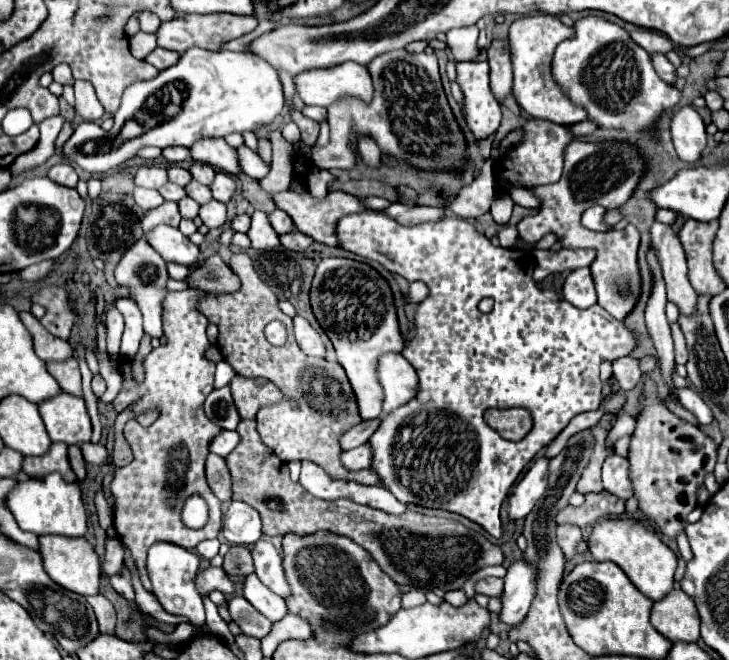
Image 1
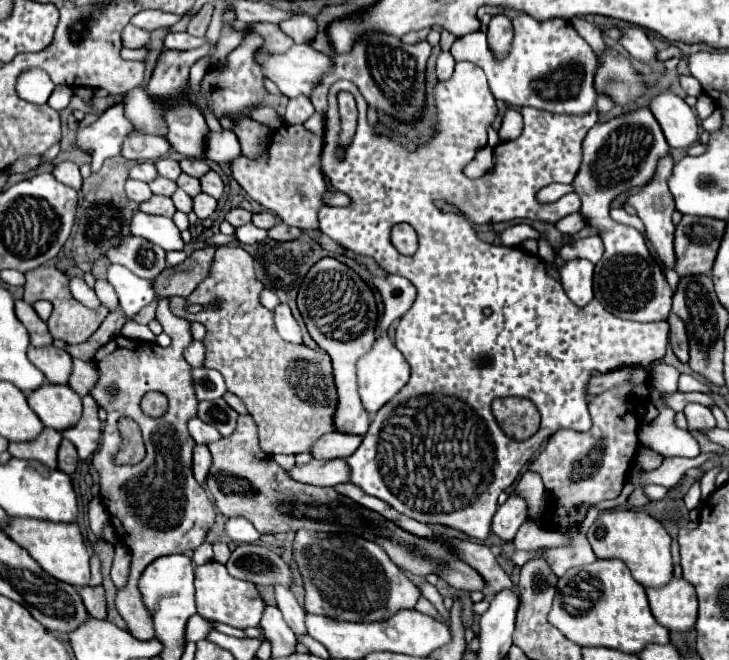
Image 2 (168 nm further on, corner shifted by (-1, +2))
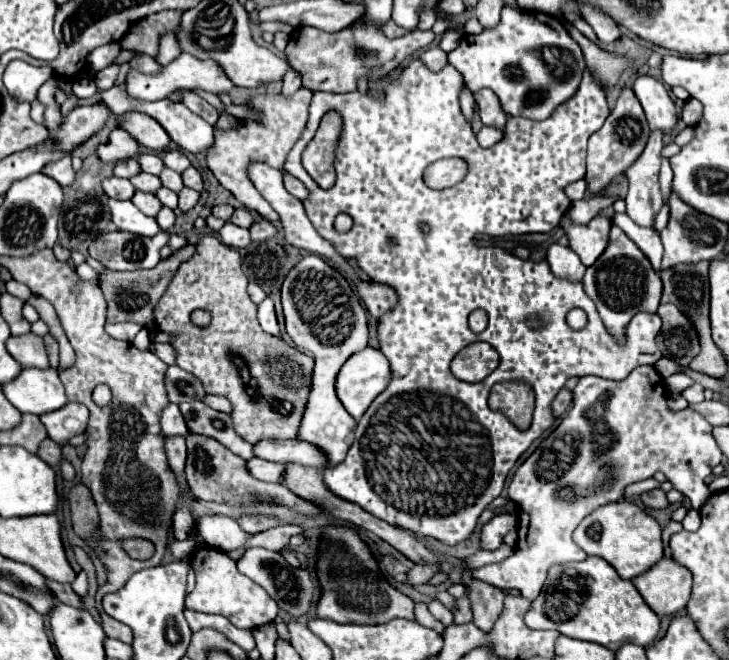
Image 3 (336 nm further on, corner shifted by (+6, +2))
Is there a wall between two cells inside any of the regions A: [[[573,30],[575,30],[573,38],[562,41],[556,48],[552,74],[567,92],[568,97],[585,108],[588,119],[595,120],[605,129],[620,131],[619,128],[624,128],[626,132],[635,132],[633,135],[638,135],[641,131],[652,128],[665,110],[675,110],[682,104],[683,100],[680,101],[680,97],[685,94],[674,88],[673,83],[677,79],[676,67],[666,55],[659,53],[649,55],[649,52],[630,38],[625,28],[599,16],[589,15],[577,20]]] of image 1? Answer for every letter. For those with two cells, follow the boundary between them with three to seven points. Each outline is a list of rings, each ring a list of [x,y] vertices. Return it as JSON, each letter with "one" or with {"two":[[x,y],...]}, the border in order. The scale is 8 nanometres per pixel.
{"A":{"two":[[651,55],[650,61],[655,72],[662,79],[672,84]]}}

